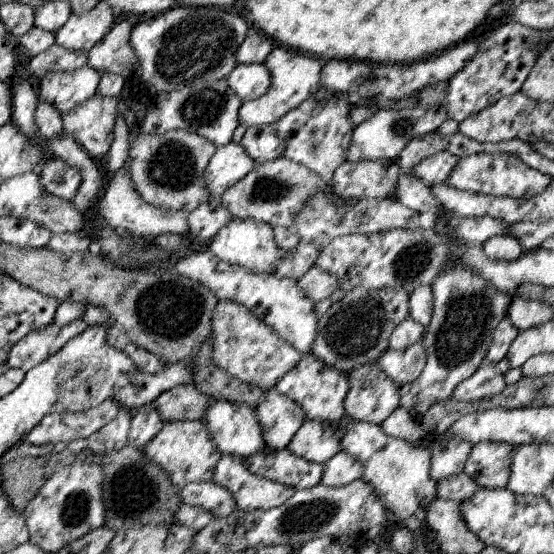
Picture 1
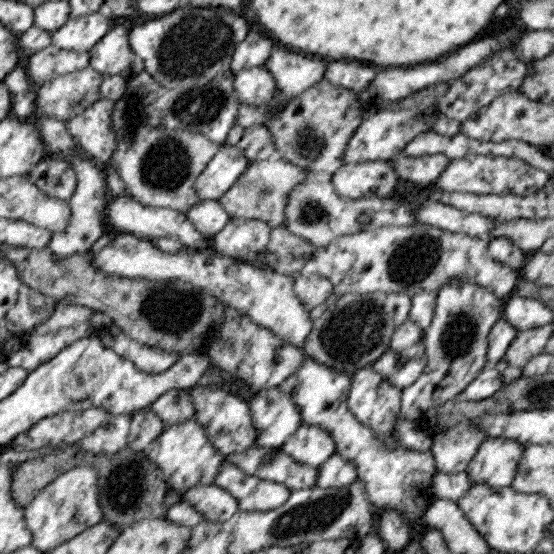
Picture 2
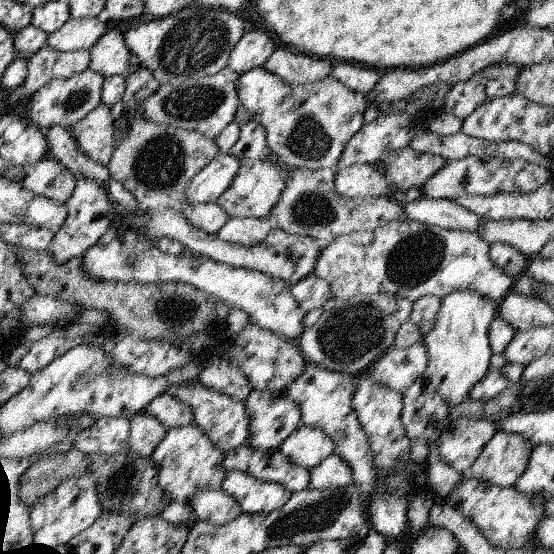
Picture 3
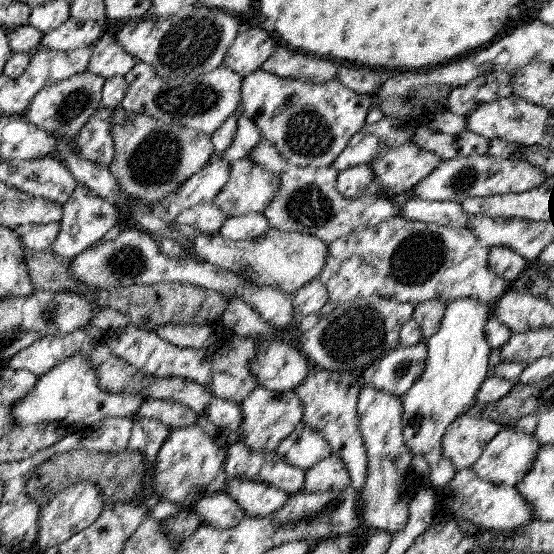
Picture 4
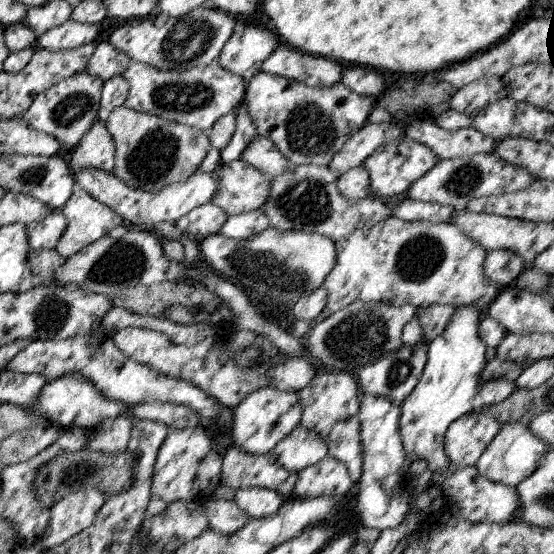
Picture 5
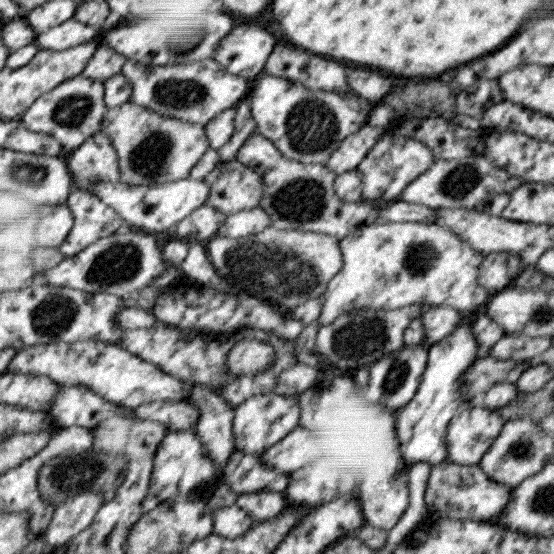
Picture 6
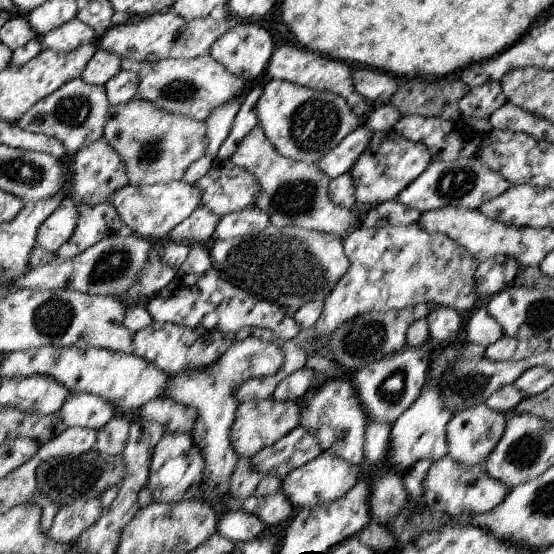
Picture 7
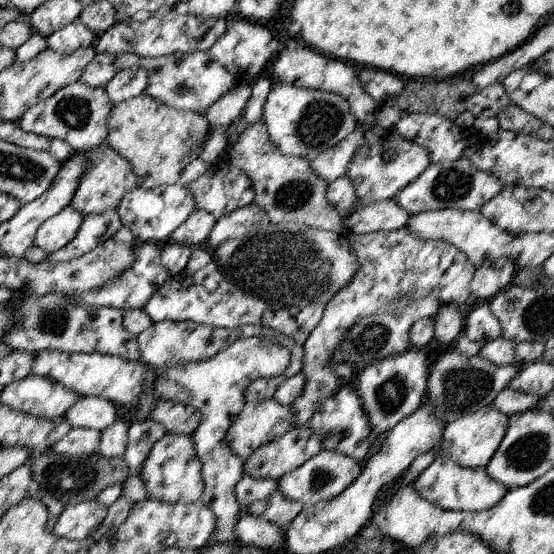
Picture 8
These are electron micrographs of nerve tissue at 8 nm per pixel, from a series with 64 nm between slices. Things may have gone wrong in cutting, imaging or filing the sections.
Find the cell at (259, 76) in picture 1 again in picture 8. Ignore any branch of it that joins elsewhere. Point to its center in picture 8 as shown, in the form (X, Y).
(305, 123)

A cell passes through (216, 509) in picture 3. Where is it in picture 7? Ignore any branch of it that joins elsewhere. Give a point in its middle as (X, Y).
(242, 526)

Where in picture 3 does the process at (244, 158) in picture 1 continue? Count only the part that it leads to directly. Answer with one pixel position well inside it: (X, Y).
(216, 178)

